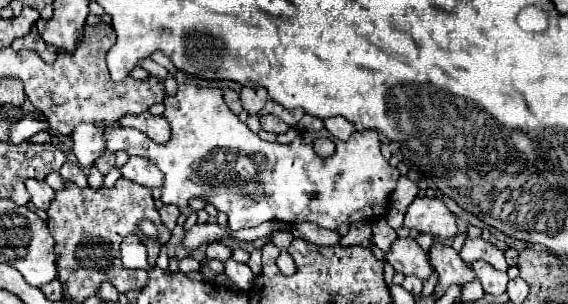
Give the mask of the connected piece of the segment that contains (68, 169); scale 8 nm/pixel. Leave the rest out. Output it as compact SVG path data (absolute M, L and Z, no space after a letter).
M66 162L66 164L60 168L60 176L62 176L64 180L74 182L74 184L76 184L76 186L80 186L80 188L86 188L86 186L88 186L86 174L84 174L84 172L82 172L82 168L80 168L80 166L76 166L76 164Z

